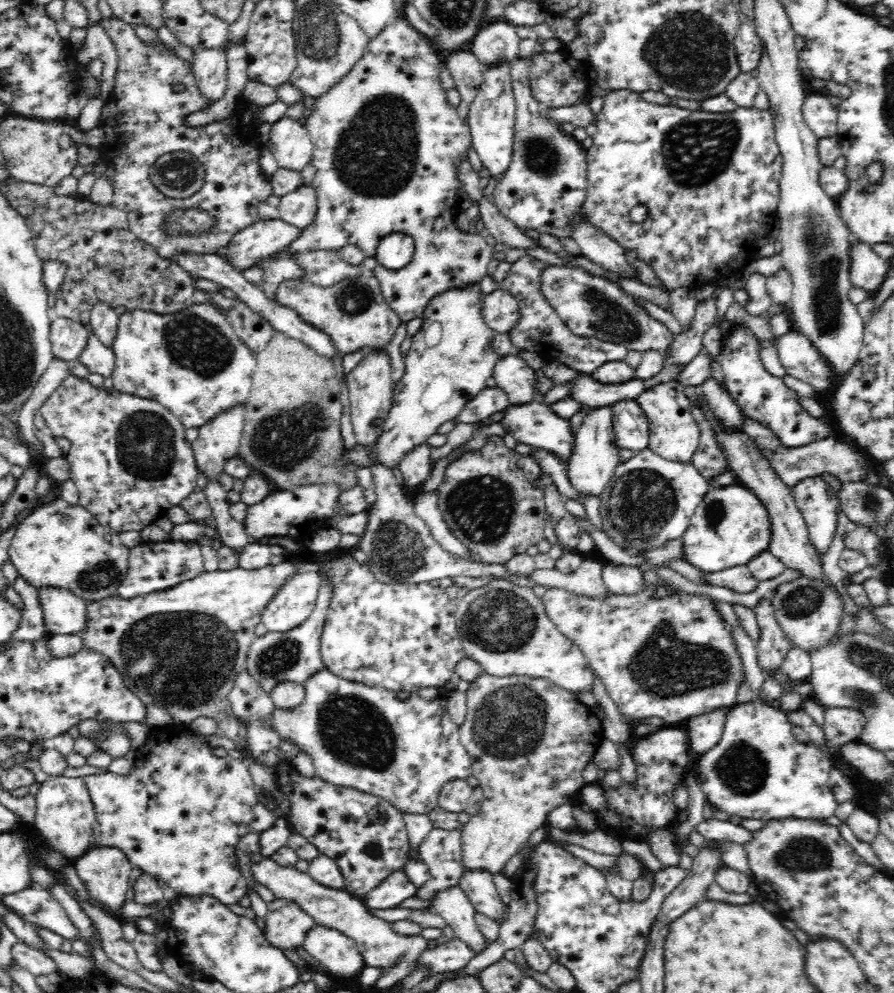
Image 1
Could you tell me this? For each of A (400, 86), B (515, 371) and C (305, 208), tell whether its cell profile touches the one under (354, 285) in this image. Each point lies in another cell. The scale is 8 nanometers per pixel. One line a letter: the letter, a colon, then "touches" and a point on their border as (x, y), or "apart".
A: touches (385, 298)
B: apart
C: apart

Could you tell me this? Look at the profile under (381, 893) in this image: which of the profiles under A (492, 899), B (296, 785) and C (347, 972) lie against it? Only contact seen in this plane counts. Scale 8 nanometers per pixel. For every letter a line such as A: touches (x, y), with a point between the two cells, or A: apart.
A: apart
B: touches (382, 881)
C: apart

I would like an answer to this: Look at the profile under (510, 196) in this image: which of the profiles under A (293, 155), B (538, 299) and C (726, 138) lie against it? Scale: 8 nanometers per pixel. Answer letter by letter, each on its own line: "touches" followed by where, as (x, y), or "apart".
A: apart
B: apart
C: touches (586, 181)

